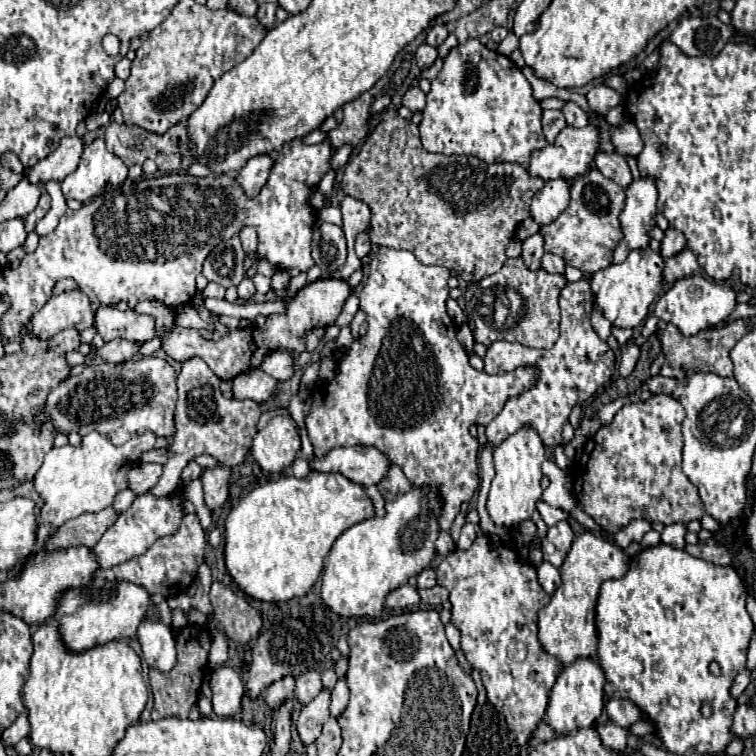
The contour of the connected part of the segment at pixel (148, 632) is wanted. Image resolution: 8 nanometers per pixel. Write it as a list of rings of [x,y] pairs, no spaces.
[[[144,617],[138,627],[138,641],[144,661],[160,671],[170,671],[176,665],[176,649],[172,629],[160,617]]]

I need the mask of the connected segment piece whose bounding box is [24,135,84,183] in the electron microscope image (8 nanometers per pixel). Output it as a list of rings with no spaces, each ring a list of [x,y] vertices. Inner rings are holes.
[[[78,135],[62,137],[56,151],[50,157],[44,157],[42,161],[38,161],[28,173],[24,173],[24,177],[30,181],[44,181],[44,183],[50,179],[62,181],[66,175],[70,175],[78,167],[82,151],[84,151],[82,137]]]

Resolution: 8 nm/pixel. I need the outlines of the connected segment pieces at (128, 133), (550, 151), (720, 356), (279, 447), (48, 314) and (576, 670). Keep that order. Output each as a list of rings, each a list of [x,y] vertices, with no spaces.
[[[112,121],[104,131],[104,139],[106,139],[106,147],[114,155],[118,155],[126,167],[142,165],[144,159],[152,159],[158,165],[160,173],[172,173],[172,171],[186,171],[196,161],[196,149],[194,145],[190,145],[190,133],[184,121],[170,127],[164,135],[150,133],[138,125],[126,125],[126,123],[118,125]]]
[[[566,125],[554,143],[548,143],[544,149],[536,149],[532,151],[530,155],[530,165],[528,165],[528,173],[532,177],[540,177],[544,181],[550,181],[550,179],[558,179],[558,177],[564,177],[564,179],[574,179],[582,173],[588,171],[594,155],[598,153],[598,127],[592,127],[592,125],[586,125],[582,129],[578,127],[570,127]]]
[[[736,319],[724,327],[712,327],[706,331],[700,331],[692,337],[682,335],[674,325],[666,325],[662,329],[662,353],[665,363],[672,368],[682,368],[686,371],[684,377],[690,377],[694,373],[714,373],[718,377],[732,377],[732,361],[728,357],[728,351],[732,349],[734,341],[742,337],[748,331],[748,319]]]
[[[286,415],[272,417],[252,439],[252,457],[266,473],[288,469],[300,451],[300,435],[294,421]]]
[[[82,289],[64,291],[46,301],[46,305],[32,317],[32,333],[40,339],[50,339],[66,327],[84,331],[94,325],[94,309]]]
[[[592,657],[576,659],[572,665],[566,665],[560,671],[550,691],[550,701],[546,711],[546,719],[550,727],[556,731],[556,735],[566,735],[572,729],[586,729],[594,725],[594,721],[600,717],[604,709],[604,683],[606,675],[598,665],[598,661]]]

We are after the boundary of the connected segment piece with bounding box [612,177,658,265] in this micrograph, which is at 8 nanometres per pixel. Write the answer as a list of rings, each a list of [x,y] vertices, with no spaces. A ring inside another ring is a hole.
[[[654,177],[634,179],[626,189],[626,205],[620,215],[620,223],[624,229],[624,239],[614,251],[612,263],[622,263],[632,249],[646,249],[650,237],[646,231],[656,225],[656,199],[658,189]]]

